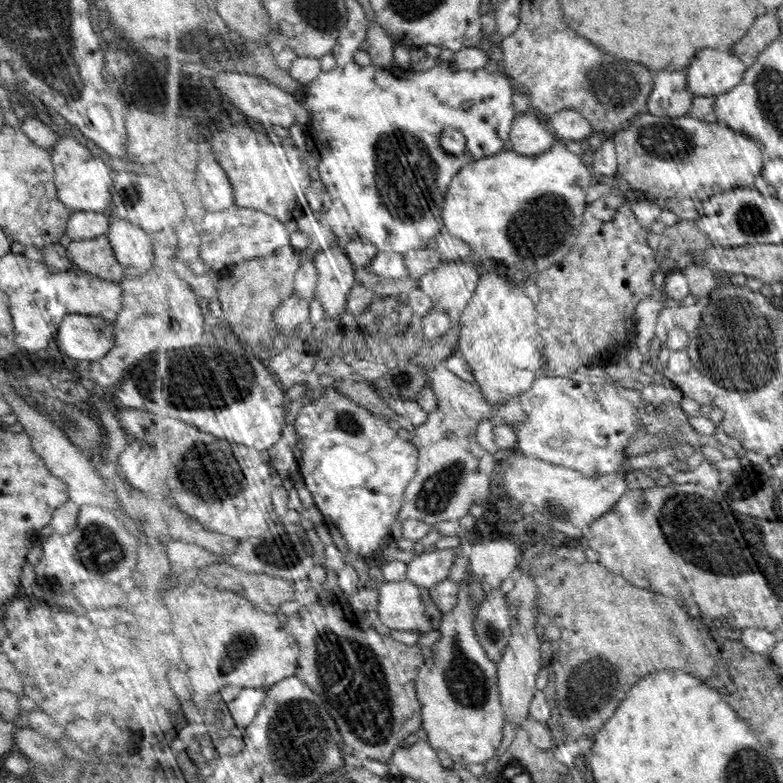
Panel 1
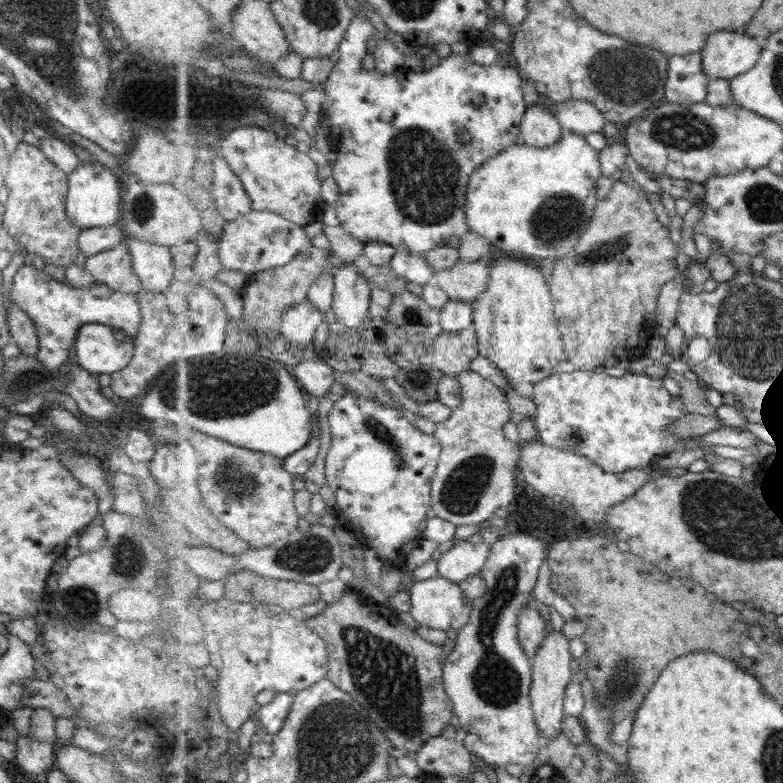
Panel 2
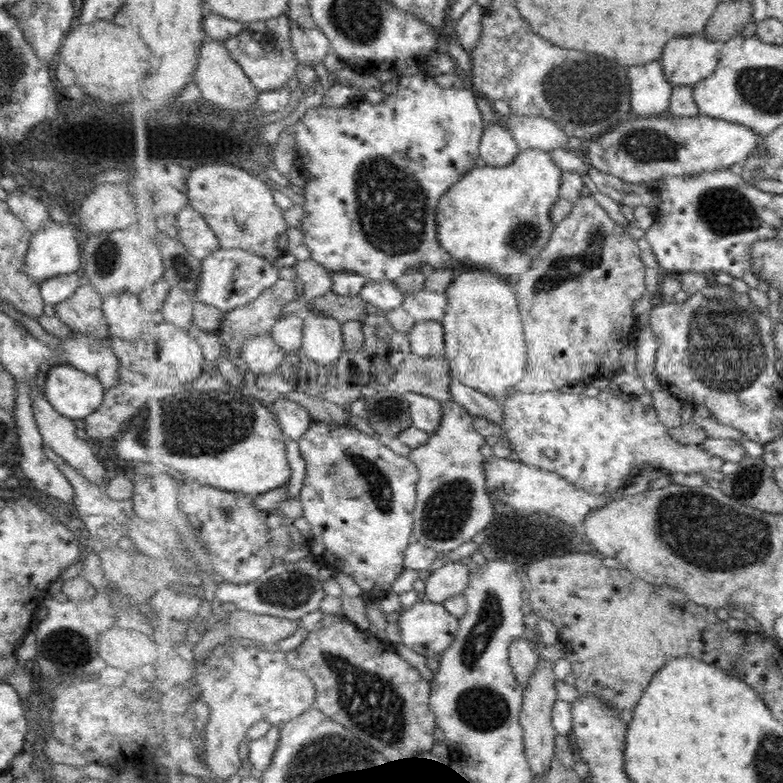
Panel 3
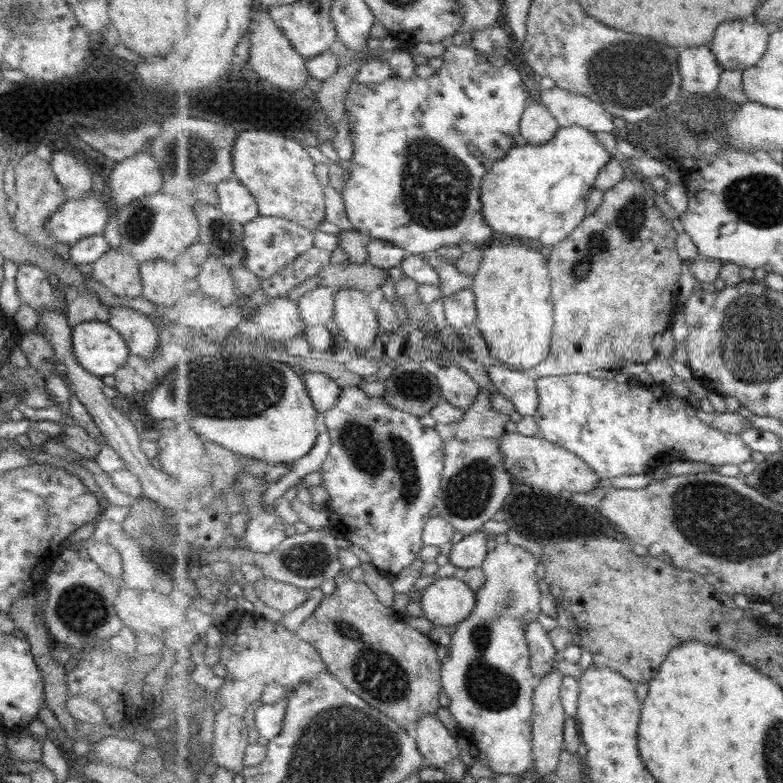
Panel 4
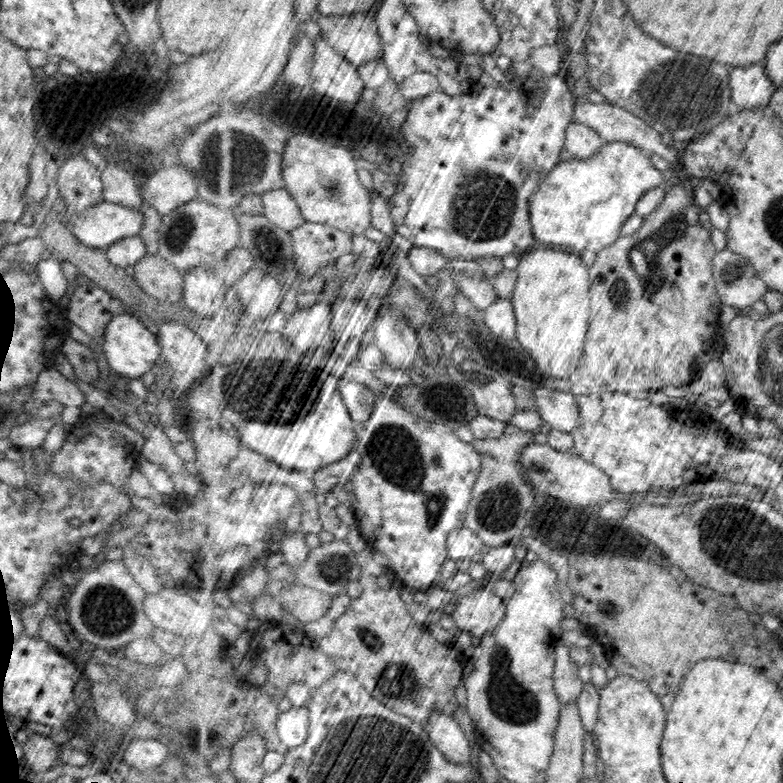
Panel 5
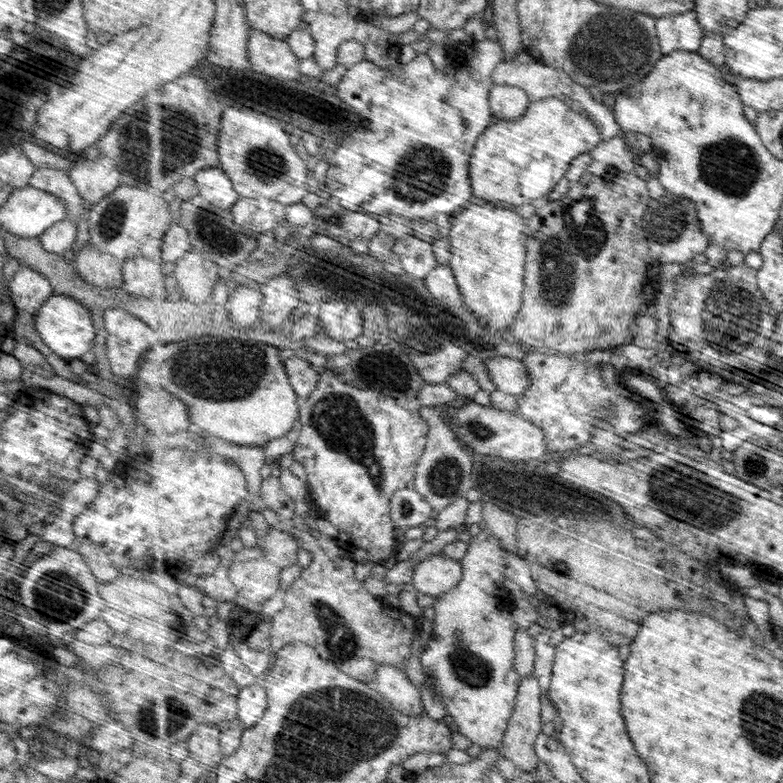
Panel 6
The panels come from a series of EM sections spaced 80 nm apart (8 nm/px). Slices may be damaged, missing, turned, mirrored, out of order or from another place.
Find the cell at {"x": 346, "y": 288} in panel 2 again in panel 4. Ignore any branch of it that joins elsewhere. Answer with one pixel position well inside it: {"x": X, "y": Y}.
{"x": 354, "y": 314}

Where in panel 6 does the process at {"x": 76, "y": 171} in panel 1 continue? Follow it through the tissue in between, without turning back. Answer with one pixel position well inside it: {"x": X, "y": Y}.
{"x": 28, "y": 212}

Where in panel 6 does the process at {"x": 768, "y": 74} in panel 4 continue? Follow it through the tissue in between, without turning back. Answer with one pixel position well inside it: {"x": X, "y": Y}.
{"x": 772, "y": 43}

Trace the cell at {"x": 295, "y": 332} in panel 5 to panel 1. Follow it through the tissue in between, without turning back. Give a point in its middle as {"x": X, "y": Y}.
{"x": 295, "y": 311}

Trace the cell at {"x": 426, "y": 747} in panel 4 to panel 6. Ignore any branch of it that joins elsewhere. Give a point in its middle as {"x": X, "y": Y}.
{"x": 392, "y": 683}

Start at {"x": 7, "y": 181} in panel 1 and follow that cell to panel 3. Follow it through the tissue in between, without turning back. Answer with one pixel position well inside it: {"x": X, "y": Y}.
{"x": 1, "y": 243}

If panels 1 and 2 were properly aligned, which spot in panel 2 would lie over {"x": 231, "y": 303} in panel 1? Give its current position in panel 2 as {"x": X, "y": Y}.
{"x": 248, "y": 308}

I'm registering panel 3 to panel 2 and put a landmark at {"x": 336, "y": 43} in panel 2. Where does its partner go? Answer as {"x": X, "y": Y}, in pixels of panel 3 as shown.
{"x": 291, "y": 75}

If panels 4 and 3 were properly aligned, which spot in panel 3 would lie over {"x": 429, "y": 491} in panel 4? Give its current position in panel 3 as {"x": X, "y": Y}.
{"x": 407, "y": 517}

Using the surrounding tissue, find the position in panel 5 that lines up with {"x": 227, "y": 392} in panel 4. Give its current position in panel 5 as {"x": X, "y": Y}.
{"x": 261, "y": 396}

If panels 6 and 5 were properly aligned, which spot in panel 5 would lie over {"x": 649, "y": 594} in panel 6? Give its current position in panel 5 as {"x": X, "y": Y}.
{"x": 696, "y": 640}

